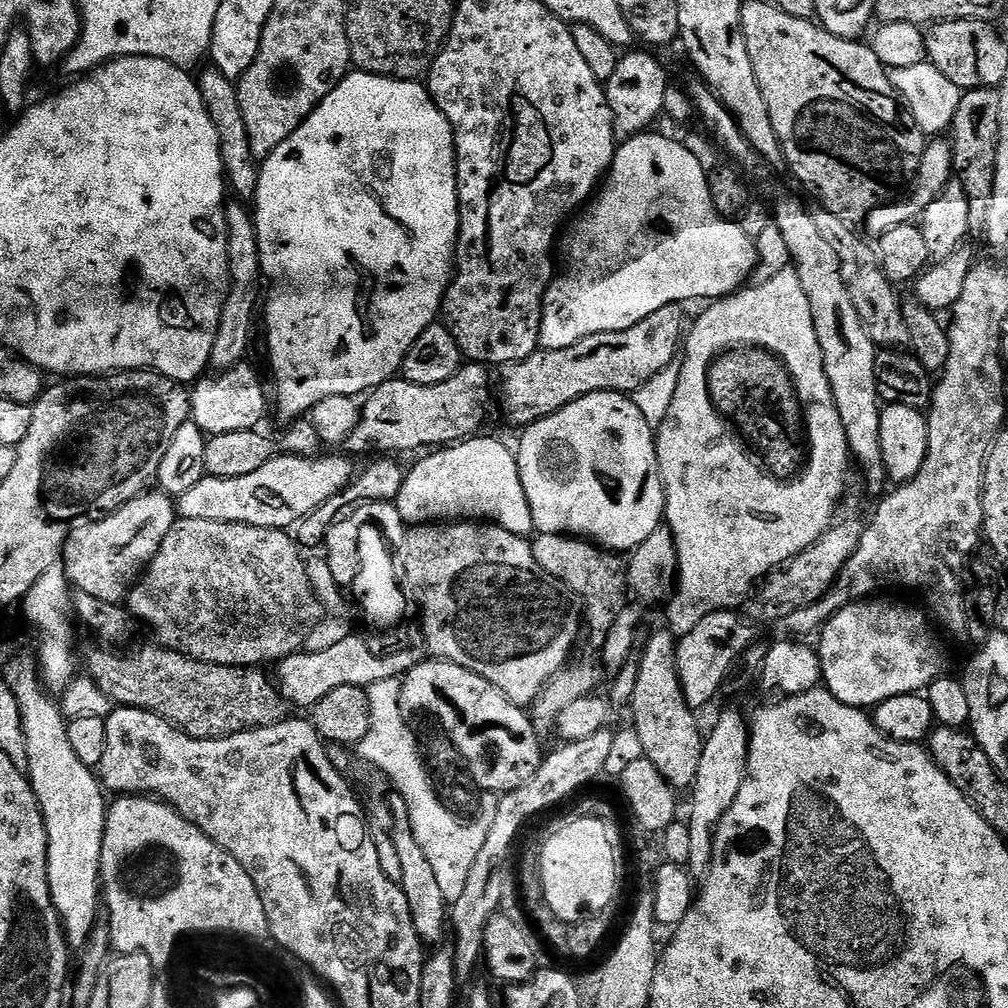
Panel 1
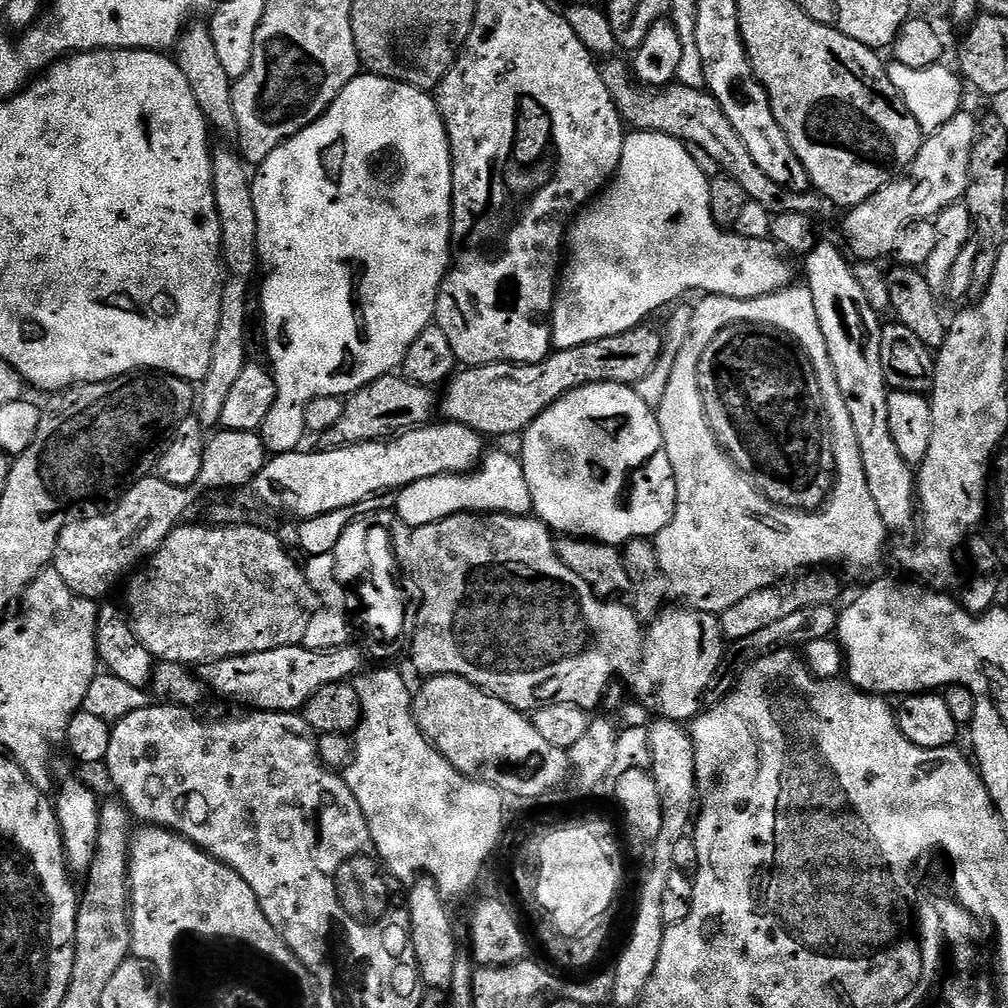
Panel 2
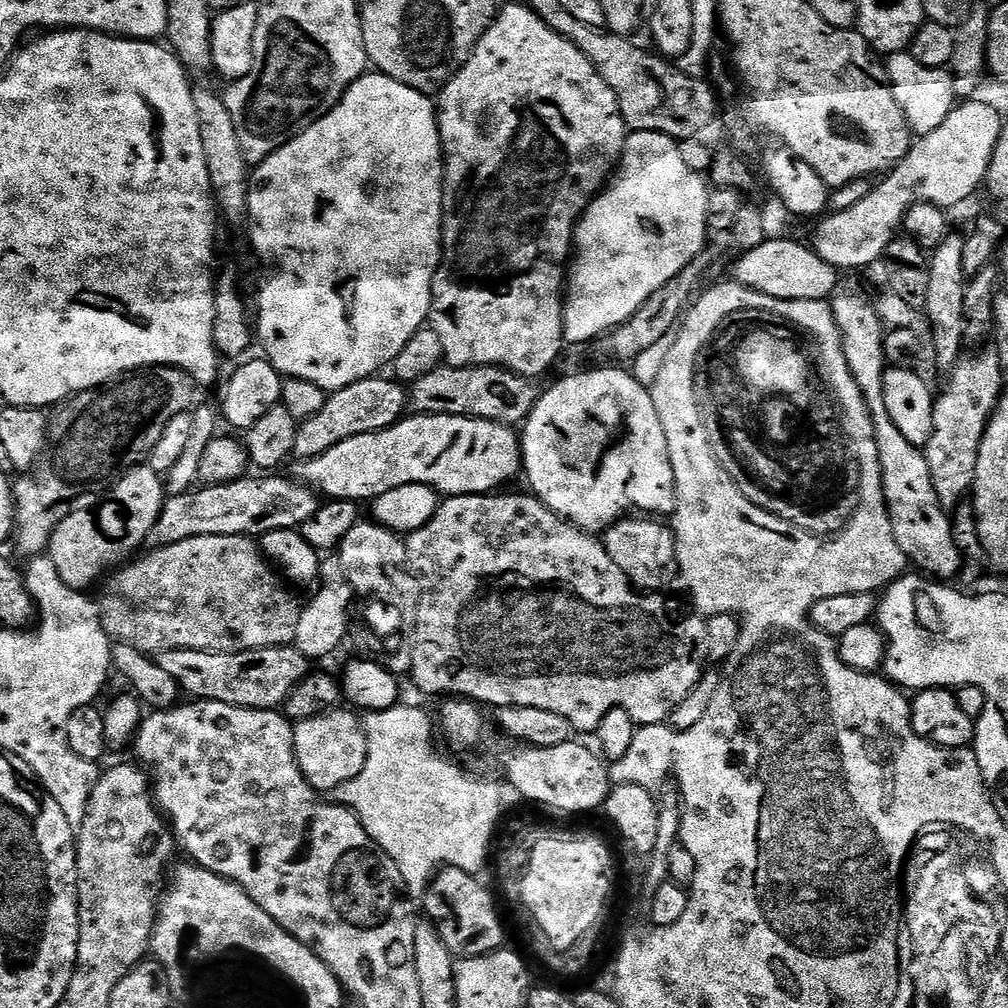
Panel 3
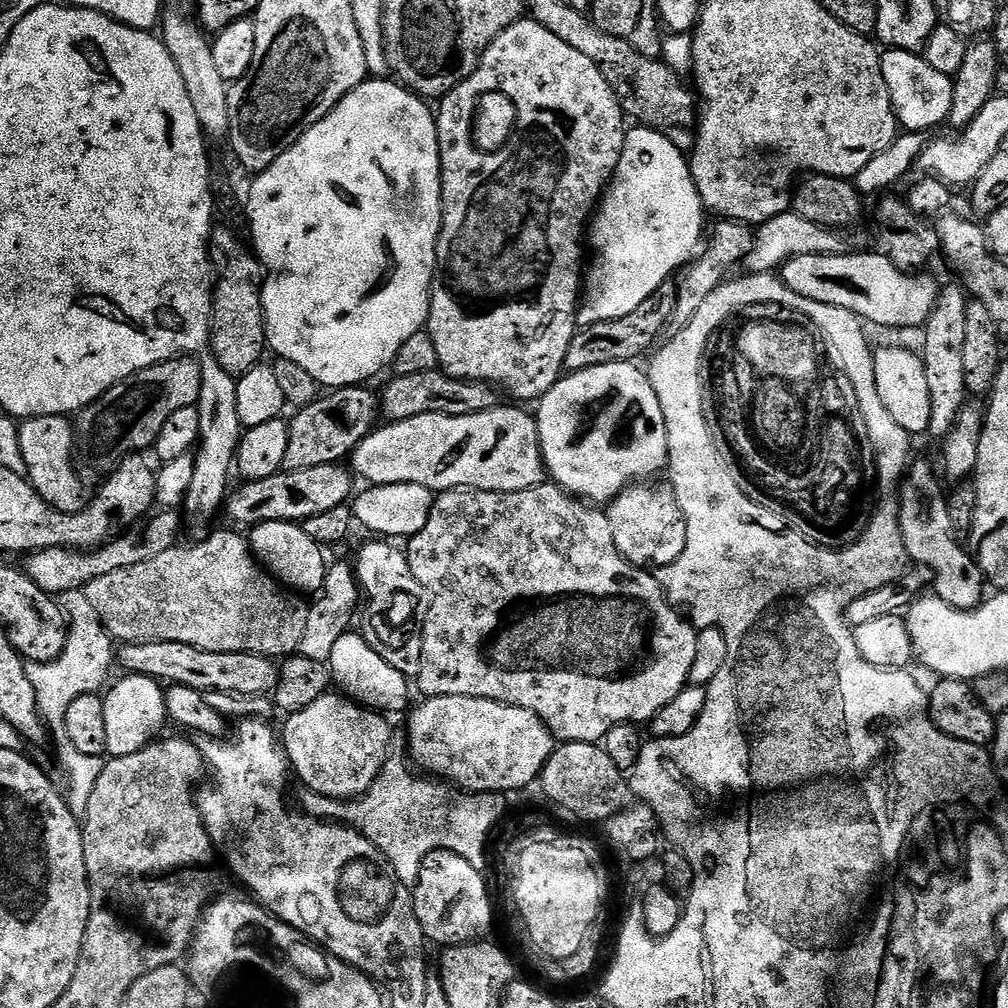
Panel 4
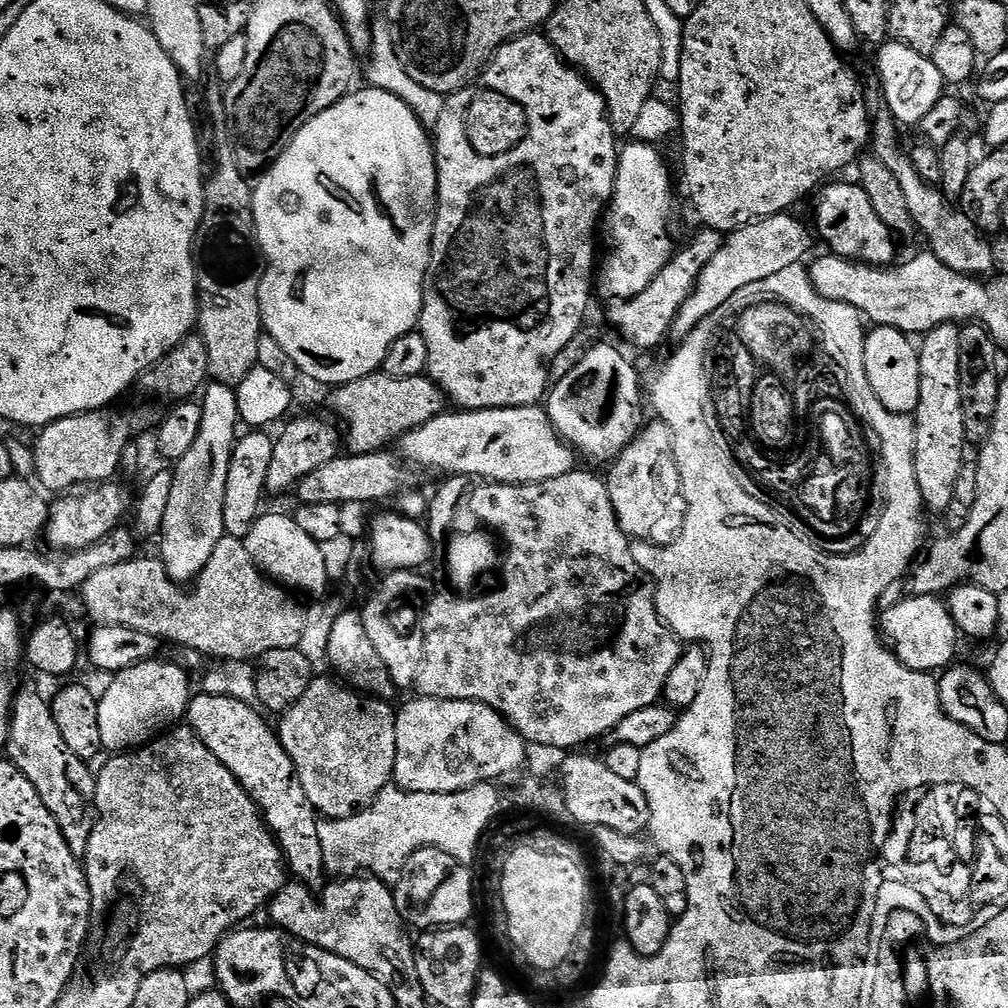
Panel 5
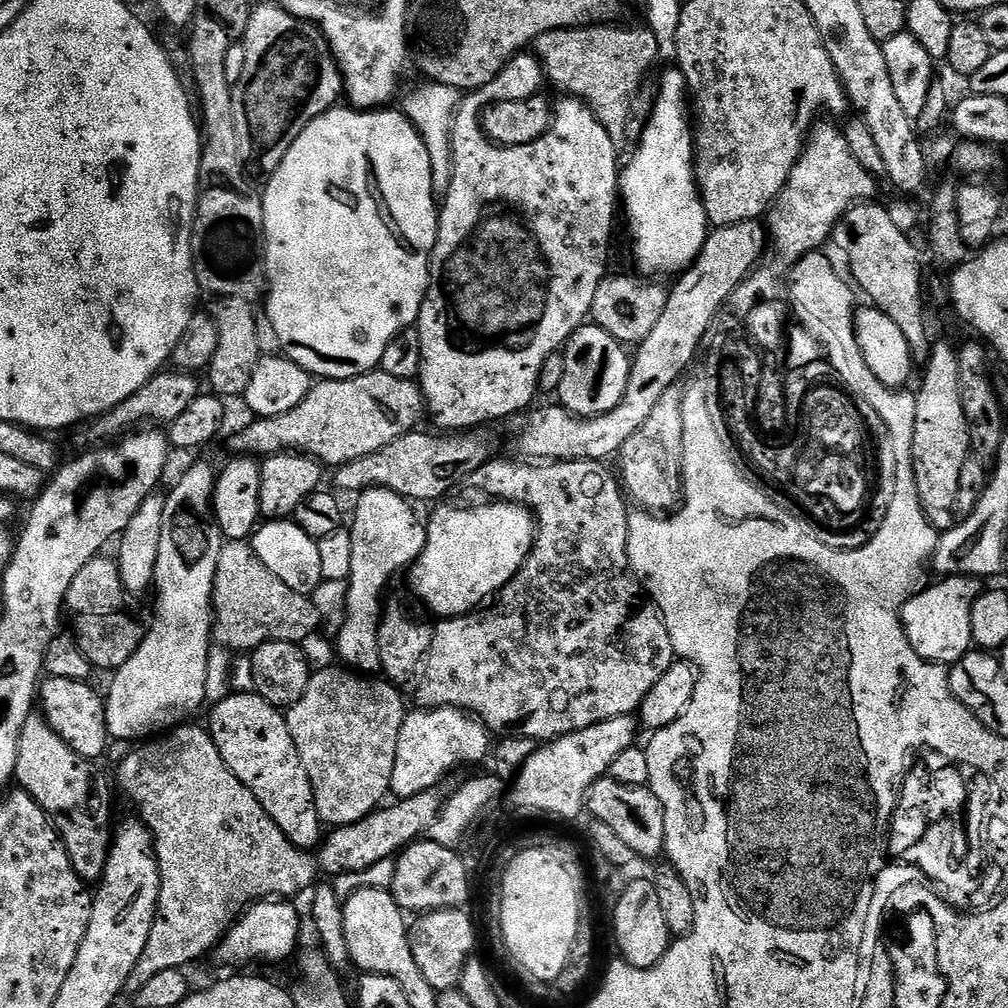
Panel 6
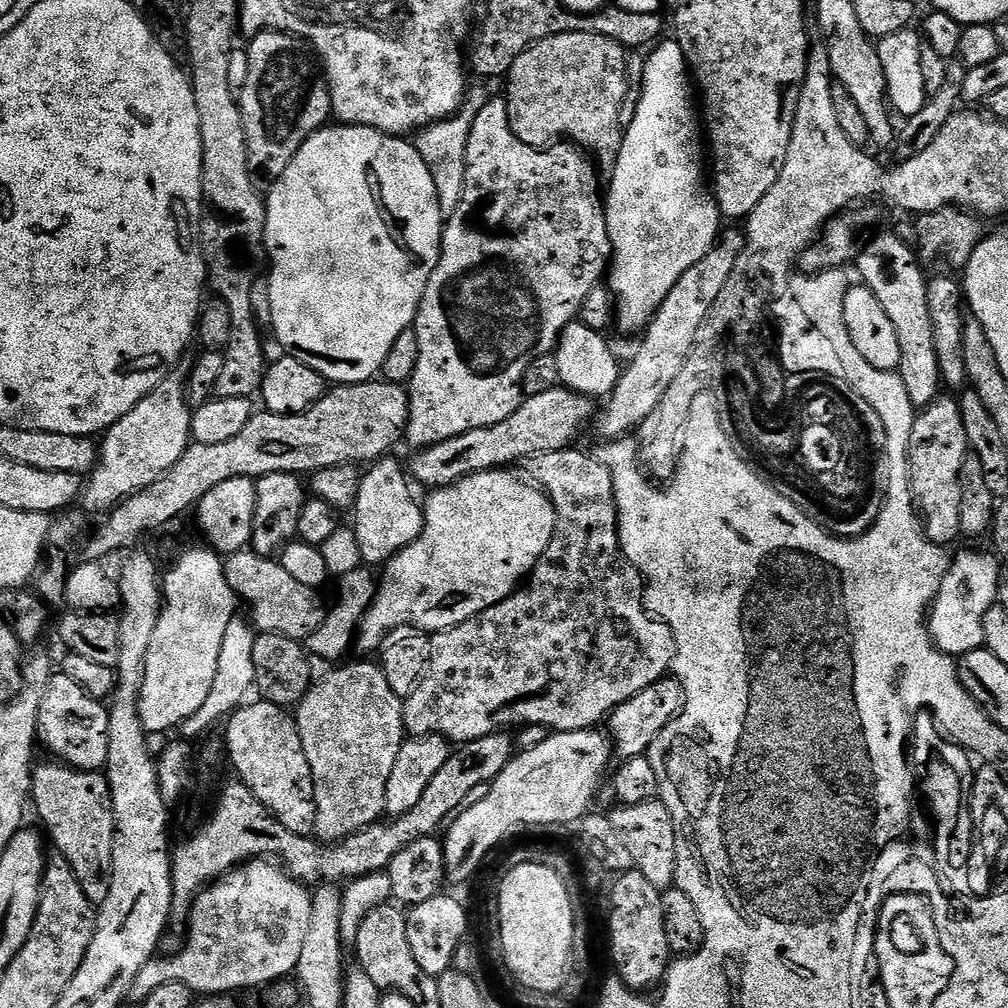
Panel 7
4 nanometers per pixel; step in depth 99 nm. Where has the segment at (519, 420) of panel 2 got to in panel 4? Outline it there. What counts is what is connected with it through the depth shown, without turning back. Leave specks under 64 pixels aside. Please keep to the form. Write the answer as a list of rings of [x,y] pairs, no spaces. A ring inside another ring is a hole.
[[[439,370],[426,374],[393,375],[391,379],[384,388],[384,396],[382,392],[382,416],[388,422],[418,418],[418,414],[469,416],[491,408],[499,408],[502,404],[501,393],[484,380],[454,378]]]

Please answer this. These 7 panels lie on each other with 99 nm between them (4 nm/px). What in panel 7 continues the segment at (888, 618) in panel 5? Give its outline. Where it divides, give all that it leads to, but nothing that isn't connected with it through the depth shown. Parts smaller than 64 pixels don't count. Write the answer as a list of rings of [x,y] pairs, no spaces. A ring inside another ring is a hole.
[[[960,552],[948,565],[948,573],[938,590],[927,618],[928,632],[932,640],[947,656],[959,658],[970,650],[984,647],[984,631],[982,622],[986,618],[986,610],[990,610],[998,602],[1000,595],[1000,574],[1002,565],[988,552]]]

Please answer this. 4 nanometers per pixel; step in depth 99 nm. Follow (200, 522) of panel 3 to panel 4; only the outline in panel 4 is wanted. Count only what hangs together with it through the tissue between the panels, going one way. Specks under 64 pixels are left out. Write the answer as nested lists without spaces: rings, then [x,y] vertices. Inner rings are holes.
[[[343,463],[310,466],[306,470],[281,470],[270,478],[241,483],[241,488],[227,497],[226,512],[228,508],[229,518],[236,524],[245,524],[248,530],[275,520],[303,522],[306,518],[314,518],[314,514],[334,510],[334,506],[345,503],[349,499],[347,496],[353,495],[352,480],[353,473]],[[156,510],[143,521],[125,528],[107,544],[98,548],[47,548],[41,552],[31,553],[27,557],[26,571],[28,577],[42,591],[53,598],[61,597],[65,592],[79,592],[94,578],[102,578],[102,574],[110,574],[110,570],[118,570],[126,566],[139,566],[142,562],[158,558],[158,554],[166,554],[166,550],[177,547],[182,532],[182,516],[176,510]]]

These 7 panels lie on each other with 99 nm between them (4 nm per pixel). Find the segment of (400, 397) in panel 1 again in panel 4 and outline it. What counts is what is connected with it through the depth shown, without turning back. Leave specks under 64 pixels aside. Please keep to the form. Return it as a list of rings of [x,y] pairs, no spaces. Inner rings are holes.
[[[371,387],[338,388],[327,394],[317,395],[310,406],[299,409],[296,417],[288,424],[286,435],[287,470],[306,470],[310,466],[339,464],[347,461],[352,451],[367,438],[377,427],[378,396],[371,392]],[[328,395],[328,396],[324,396]]]

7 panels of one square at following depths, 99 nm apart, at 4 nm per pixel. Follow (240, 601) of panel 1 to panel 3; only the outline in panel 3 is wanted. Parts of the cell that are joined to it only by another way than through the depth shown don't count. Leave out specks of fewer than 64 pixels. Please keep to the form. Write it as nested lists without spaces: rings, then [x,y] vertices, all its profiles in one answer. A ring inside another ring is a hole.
[[[203,536],[202,538],[186,538],[182,542],[174,542],[174,546],[158,548],[149,551],[147,554],[149,556],[141,555],[139,558],[125,563],[123,567],[113,571],[103,581],[103,584],[105,583],[104,593],[98,596],[100,621],[113,641],[133,644],[135,648],[139,648],[145,654],[159,654],[170,650],[182,650],[183,648],[186,650],[202,650],[203,652],[245,652],[259,648],[282,648],[295,645],[298,622],[302,611],[301,601],[296,601],[295,594],[288,592],[289,585],[277,575],[273,565],[269,563],[264,552],[261,551],[261,545],[253,537]]]

